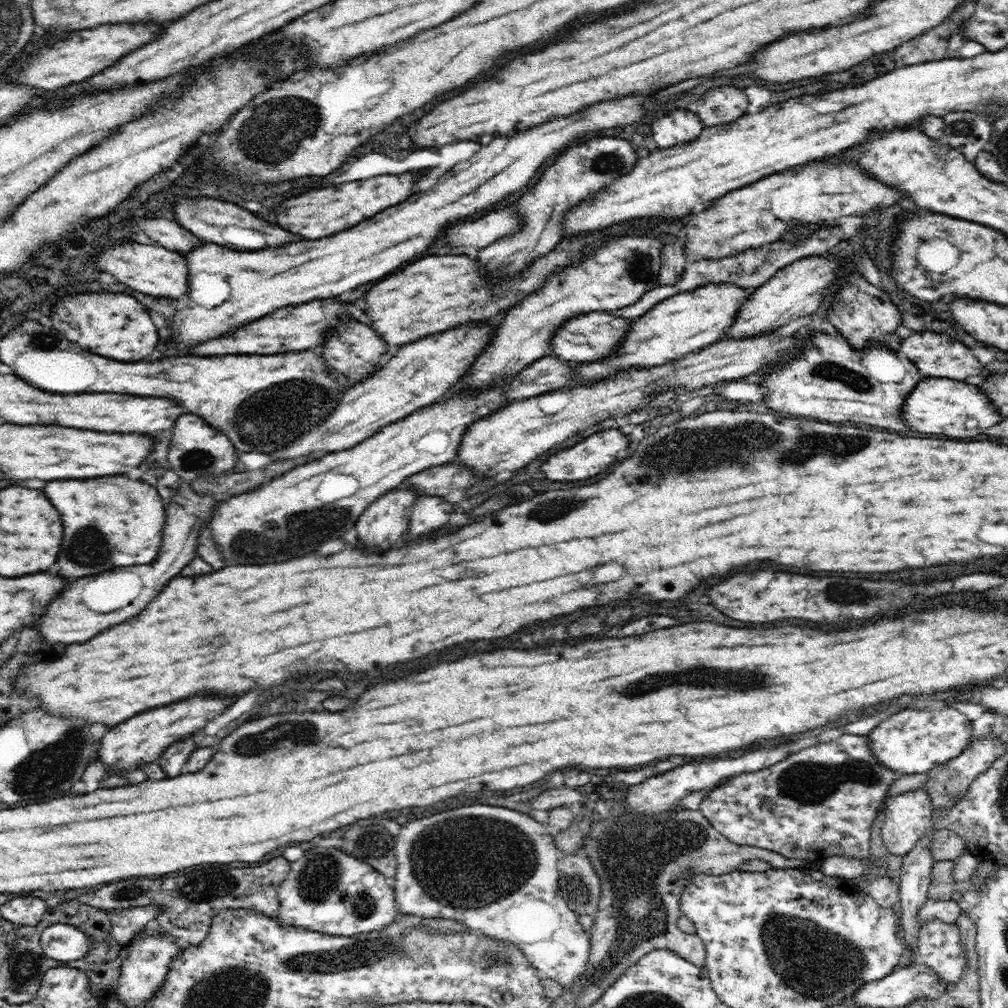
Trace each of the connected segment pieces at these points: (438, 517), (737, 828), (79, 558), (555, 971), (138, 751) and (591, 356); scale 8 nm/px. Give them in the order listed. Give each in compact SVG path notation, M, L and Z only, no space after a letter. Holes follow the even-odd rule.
M419 496L416 499L411 519L410 534L420 536L448 522L452 514L452 504L440 496Z
M844 734L838 740L790 754L770 768L740 774L730 782L722 782L704 797L699 809L718 832L737 845L758 846L783 854L786 858L801 858L810 862L823 861L834 855L864 860L871 856L871 826L879 805L897 777L896 771L880 764L880 759L872 754L866 736ZM766 798L775 802L773 811L764 806Z
M108 476L108 478L88 478L88 480L64 480L64 482L48 482L44 488L50 502L58 508L60 518L64 522L64 538L58 556L60 576L82 578L86 574L94 576L106 572L114 566L132 566L132 564L148 564L160 552L160 536L164 530L164 504L158 490L148 482L128 480L126 476Z
M464 806L464 808L456 808L456 810L448 810L442 814L434 814L430 818L420 818L420 820L410 820L402 826L400 834L396 836L396 876L391 880L392 888L394 889L395 906L400 912L400 915L415 915L416 918L444 918L451 919L462 924L468 930L477 930L482 934L502 941L508 941L518 949L522 950L524 957L528 959L541 978L548 977L556 980L563 987L570 986L572 982L576 982L588 964L590 958L590 934L582 929L578 923L577 915L565 901L561 895L559 887L560 873L557 867L560 859L560 852L555 845L555 839L551 836L543 824L536 821L526 814L508 810L508 808L500 808L500 806Z
M192 696L184 702L176 702L172 706L162 706L156 710L148 710L144 714L138 714L136 718L128 718L128 722L122 722L120 726L112 728L104 734L99 744L99 751L96 753L102 764L108 768L120 772L130 770L136 766L154 762L170 744L202 730L210 720L214 720L218 714L222 714L232 704L230 698L222 696Z
M592 312L592 314L582 314L576 318L570 318L564 322L560 330L556 330L554 340L552 340L552 354L556 354L564 362L580 364L580 362L594 362L612 352L612 348L626 336L630 322L624 318L612 316L608 312Z

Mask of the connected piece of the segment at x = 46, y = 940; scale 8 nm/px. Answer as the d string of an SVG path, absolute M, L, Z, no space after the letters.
M52 924L41 934L42 953L58 961L80 960L90 946L88 935L70 924Z

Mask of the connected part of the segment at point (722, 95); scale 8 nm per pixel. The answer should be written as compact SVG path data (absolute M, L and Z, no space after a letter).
M720 86L710 90L706 96L698 100L698 116L704 126L712 124L728 124L740 118L748 108L748 100L742 88Z

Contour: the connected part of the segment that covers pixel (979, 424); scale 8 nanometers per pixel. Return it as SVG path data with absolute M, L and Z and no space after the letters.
M924 378L912 390L912 394L908 394L902 408L902 418L914 432L946 434L952 438L976 436L978 432L982 434L984 430L1000 422L1000 416L994 410L992 402L982 390L978 390L978 386L952 382L950 378Z

